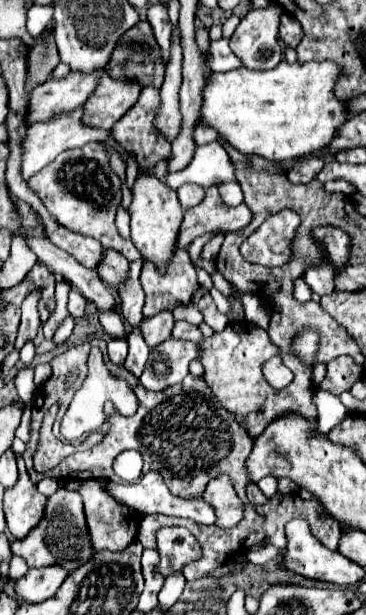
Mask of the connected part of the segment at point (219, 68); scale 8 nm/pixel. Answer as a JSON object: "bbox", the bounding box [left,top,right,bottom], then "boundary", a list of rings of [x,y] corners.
{"bbox":[207,38,241,72],"boundary":[[[221,38],[221,40],[211,40],[209,42],[209,48],[207,48],[207,66],[213,72],[229,72],[233,68],[239,68],[241,60],[237,60],[237,56],[231,52],[229,40]]]}

